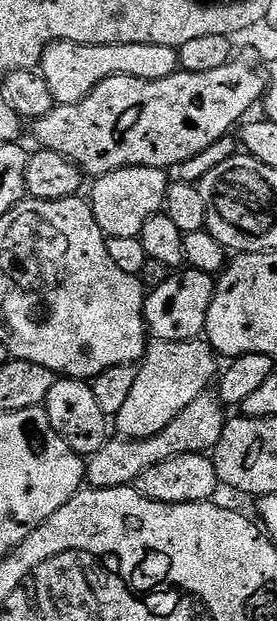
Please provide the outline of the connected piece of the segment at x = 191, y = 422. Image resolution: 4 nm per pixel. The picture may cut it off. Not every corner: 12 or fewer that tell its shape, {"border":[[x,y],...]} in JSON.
{"border":[[206,393],[149,439],[110,438],[89,487],[136,484],[151,465],[212,452],[227,411]]}

